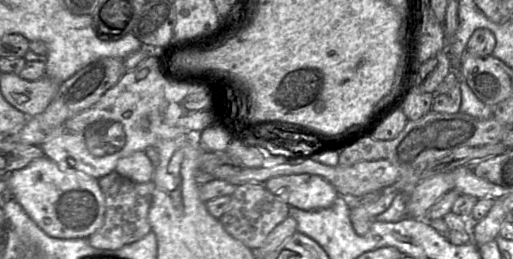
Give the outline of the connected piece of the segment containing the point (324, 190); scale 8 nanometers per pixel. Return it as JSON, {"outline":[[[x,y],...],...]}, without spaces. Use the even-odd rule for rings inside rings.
{"outline":[[[316,174],[275,176],[264,185],[279,200],[302,210],[328,208],[338,196],[335,187]]]}

